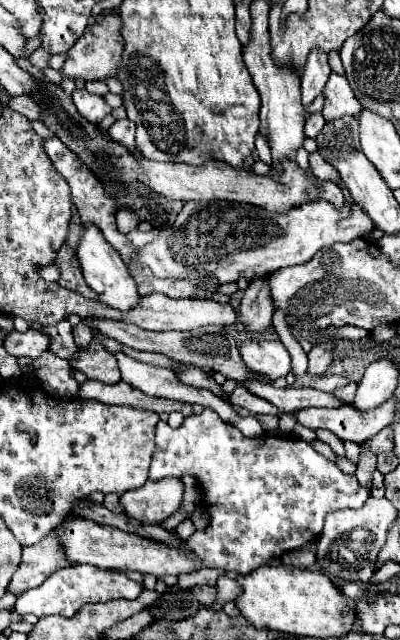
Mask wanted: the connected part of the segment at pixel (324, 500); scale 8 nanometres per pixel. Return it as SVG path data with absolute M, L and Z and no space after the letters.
M204 409L200 415L190 415L178 429L172 429L166 421L156 425L156 449L150 463L150 479L158 481L164 477L192 475L205 492L210 523L203 531L195 533L186 541L206 567L220 567L224 571L236 571L246 575L260 565L266 565L274 557L282 557L286 551L312 543L322 533L324 517L338 509L360 509L370 497L370 491L358 483L354 475L342 473L336 463L326 461L308 443L296 437L244 437L240 429L224 423L216 411Z

